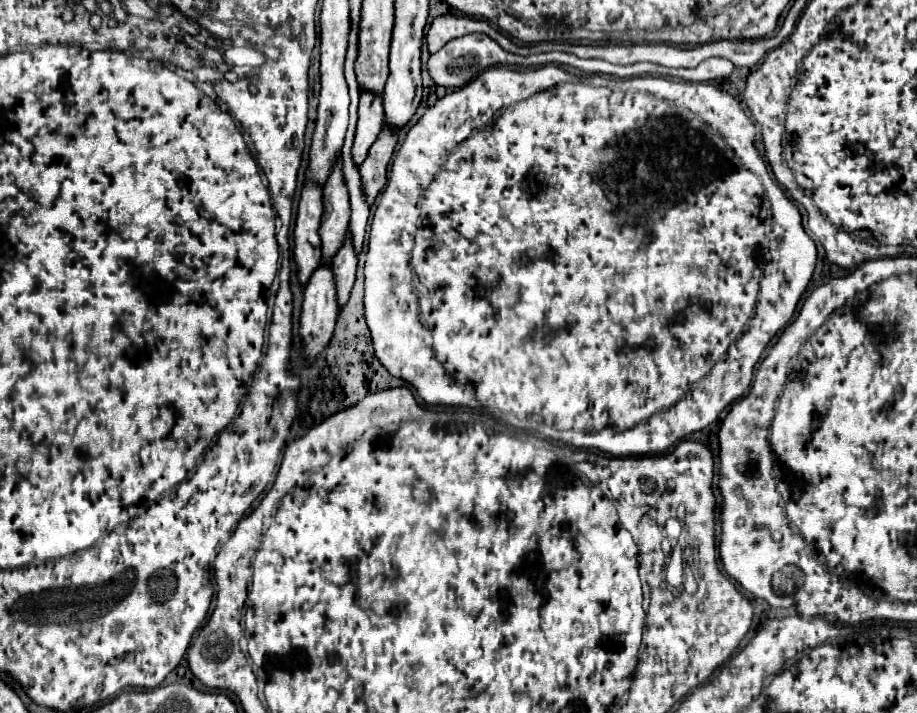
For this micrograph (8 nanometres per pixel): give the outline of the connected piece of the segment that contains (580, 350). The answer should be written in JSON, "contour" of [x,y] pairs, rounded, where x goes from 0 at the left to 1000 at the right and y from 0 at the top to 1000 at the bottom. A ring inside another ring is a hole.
{"contour":[[[541,93],[528,98],[510,121],[502,126],[493,126],[484,137],[480,137],[471,151],[465,154],[465,160],[456,168],[456,174],[447,180],[443,196],[432,213],[430,230],[425,236],[423,258],[414,272],[412,295],[403,317],[401,356],[397,373],[397,387],[399,387],[397,438],[399,438],[399,454],[403,460],[410,502],[427,527],[434,527],[447,541],[451,541],[456,555],[465,567],[519,572],[521,564],[519,558],[515,558],[515,550],[502,541],[502,539],[510,539],[510,541],[515,539],[526,569],[538,575],[533,579],[534,583],[545,588],[544,581],[552,581],[552,583],[558,581],[557,583],[562,583],[563,602],[580,604],[580,609],[585,609],[586,613],[588,613],[586,595],[595,595],[604,603],[619,603],[619,606],[606,606],[606,617],[609,620],[613,617],[615,623],[626,628],[650,628],[654,634],[663,634],[670,640],[702,640],[702,637],[728,634],[737,623],[737,617],[770,600],[783,586],[783,581],[792,569],[796,569],[798,564],[803,564],[814,553],[824,508],[829,505],[840,477],[846,468],[851,468],[862,452],[862,446],[866,443],[868,426],[875,418],[888,384],[890,345],[875,320],[875,300],[870,289],[838,247],[835,230],[822,205],[822,188],[824,188],[822,174],[811,160],[807,146],[796,132],[785,129],[774,118],[748,115],[722,104],[702,104],[698,109],[686,111],[660,104],[626,107],[609,93],[591,93],[580,98],[554,98],[550,93]],[[742,213],[746,219],[746,236],[755,236],[761,247],[742,244]]]}

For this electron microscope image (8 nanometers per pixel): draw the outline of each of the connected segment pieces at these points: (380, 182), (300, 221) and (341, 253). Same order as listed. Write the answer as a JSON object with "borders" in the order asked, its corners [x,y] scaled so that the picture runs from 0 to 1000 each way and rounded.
{"borders":[[[[417,180],[414,191],[410,194],[410,199],[406,202],[406,208],[401,213],[401,222],[393,233],[393,252],[397,261],[397,281],[401,283],[401,292],[408,289],[412,269],[421,258],[423,227],[425,227],[432,199],[434,199],[434,188],[430,182],[423,185],[421,180]]],[[[336,252],[325,292],[321,320],[321,370],[325,396],[336,398],[340,381],[349,373],[349,303],[351,303],[351,266]]],[[[377,328],[375,345],[369,351],[364,367],[362,367],[364,390],[366,390],[366,421],[369,421],[369,438],[375,432],[375,426],[382,418],[382,407],[388,393],[388,359],[384,351],[382,328]]]]}

